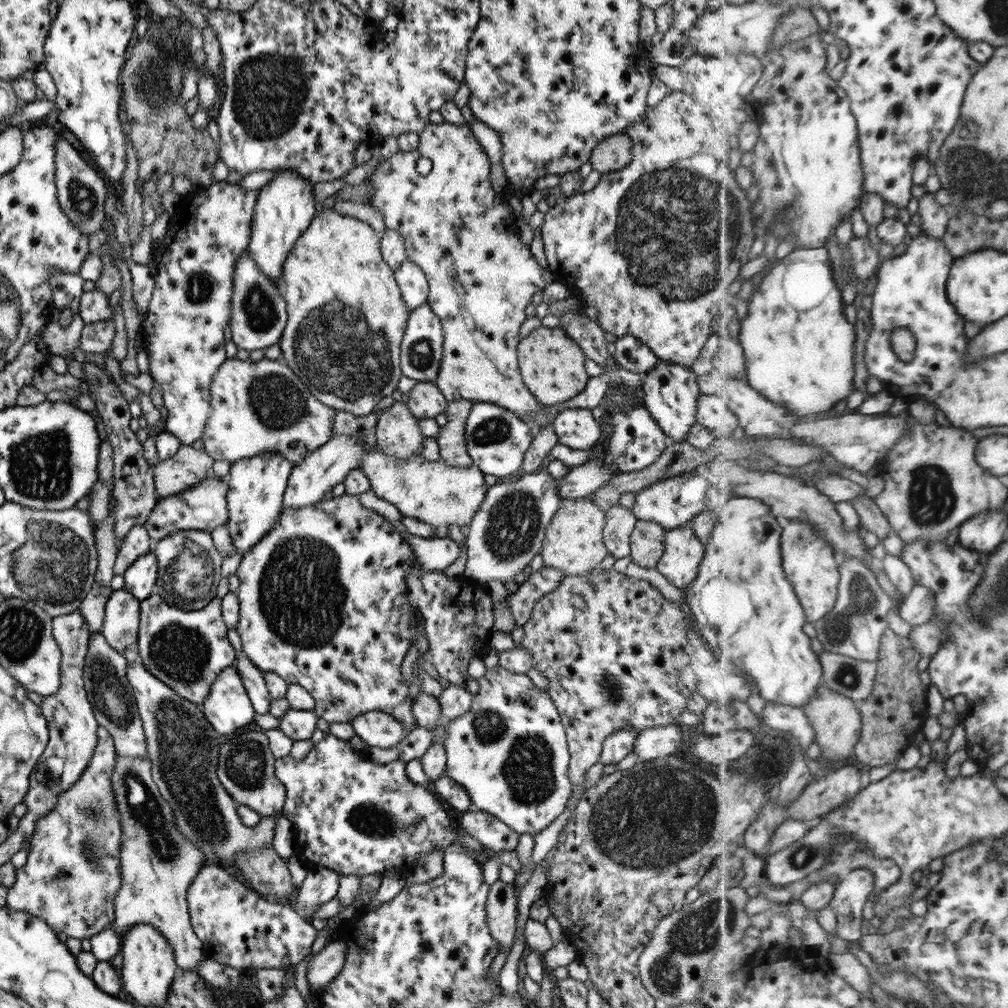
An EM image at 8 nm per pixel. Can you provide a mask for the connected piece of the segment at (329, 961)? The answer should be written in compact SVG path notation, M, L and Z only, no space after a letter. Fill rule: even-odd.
M331 940L310 959L307 966L307 979L312 991L332 982L342 972L346 951L347 944L344 940Z

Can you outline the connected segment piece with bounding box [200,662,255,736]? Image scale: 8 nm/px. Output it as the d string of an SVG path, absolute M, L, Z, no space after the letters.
M234 662L217 676L200 709L212 728L226 736L254 721L252 705Z

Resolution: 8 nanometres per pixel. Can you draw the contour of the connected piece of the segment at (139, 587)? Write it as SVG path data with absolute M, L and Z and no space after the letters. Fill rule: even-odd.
M150 552L139 556L123 573L125 590L138 601L147 600L155 593L158 582L158 563L156 555Z

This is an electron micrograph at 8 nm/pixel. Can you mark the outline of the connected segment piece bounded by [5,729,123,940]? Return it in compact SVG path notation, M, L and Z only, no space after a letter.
M100 729L97 737L94 754L84 774L70 790L60 794L53 809L36 823L35 833L29 841L28 860L23 867L16 868L16 880L8 889L5 902L5 906L9 909L37 916L55 933L62 931L68 937L80 940L98 934L115 920L115 894L122 882L120 849L123 834L112 781L109 779L117 752L114 741L106 730Z

